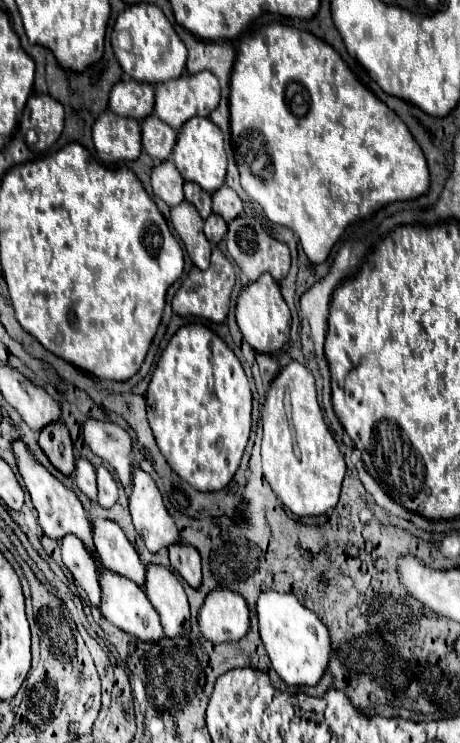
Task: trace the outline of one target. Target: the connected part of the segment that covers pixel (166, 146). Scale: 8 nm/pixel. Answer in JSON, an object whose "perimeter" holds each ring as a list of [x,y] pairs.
{"perimeter":[[[154,113],[142,121],[142,149],[154,159],[164,161],[170,157],[176,143],[176,131],[162,123]]]}

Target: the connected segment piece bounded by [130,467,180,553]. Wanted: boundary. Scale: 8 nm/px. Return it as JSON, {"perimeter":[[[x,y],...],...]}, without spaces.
{"perimeter":[[[140,467],[132,469],[130,513],[138,535],[144,539],[144,545],[152,553],[180,541],[174,519],[164,507],[162,493],[156,481]]]}

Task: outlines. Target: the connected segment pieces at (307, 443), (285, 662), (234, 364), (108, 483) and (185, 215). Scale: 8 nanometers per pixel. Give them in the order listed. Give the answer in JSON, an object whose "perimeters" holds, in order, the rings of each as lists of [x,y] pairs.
{"perimeters":[[[[290,363],[271,382],[262,407],[262,423],[264,477],[282,505],[298,517],[322,515],[334,509],[346,475],[346,463],[332,431],[324,423],[314,377],[304,365]]],[[[264,591],[256,603],[256,619],[260,639],[264,649],[270,657],[274,671],[288,683],[288,685],[316,685],[328,665],[328,629],[322,621],[300,601],[296,595],[278,593],[278,591]]],[[[182,325],[160,355],[146,403],[154,439],[168,465],[194,489],[226,487],[240,467],[252,425],[250,385],[232,349],[204,325]]],[[[98,467],[98,503],[110,509],[118,501],[118,483],[106,467]]],[[[182,201],[180,205],[172,207],[172,227],[182,239],[194,265],[200,269],[208,269],[212,245],[202,231],[202,217],[196,207],[192,207],[192,203]]]]}

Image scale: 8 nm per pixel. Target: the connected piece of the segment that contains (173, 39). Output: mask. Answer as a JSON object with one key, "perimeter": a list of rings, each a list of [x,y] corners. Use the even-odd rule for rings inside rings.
{"perimeter":[[[154,3],[128,5],[118,15],[114,31],[112,31],[112,49],[122,71],[132,79],[140,79],[144,83],[154,85],[154,83],[162,83],[168,79],[176,79],[184,73],[186,47],[176,35],[166,15],[162,13],[162,9]],[[120,35],[124,35],[124,41],[128,41],[126,45],[120,43]]]}

